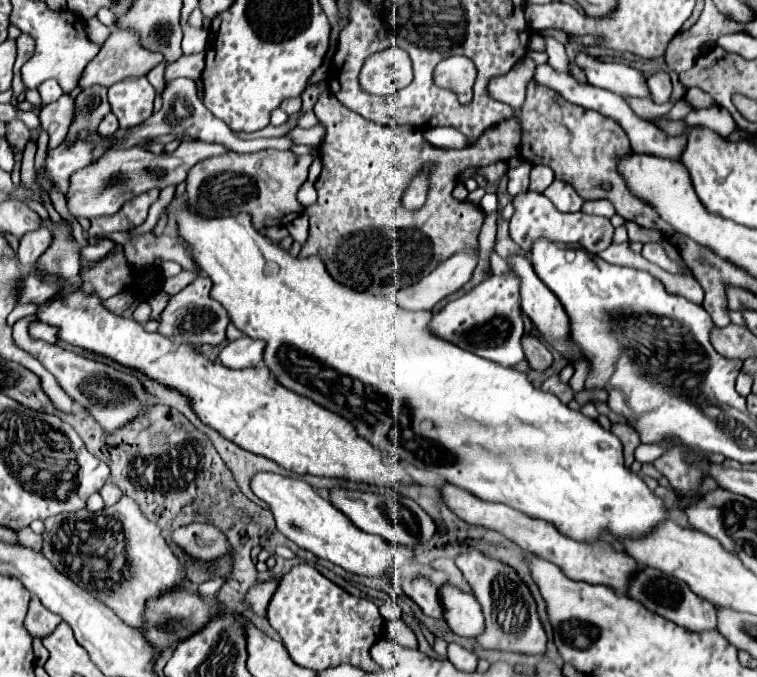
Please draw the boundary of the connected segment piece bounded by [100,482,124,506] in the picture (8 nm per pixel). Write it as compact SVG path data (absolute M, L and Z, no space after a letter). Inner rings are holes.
M112 482L110 484L106 484L102 490L100 490L100 494L102 494L102 498L104 498L104 502L110 506L110 504L116 504L122 496L124 496L124 492L118 488L118 486L114 486Z

